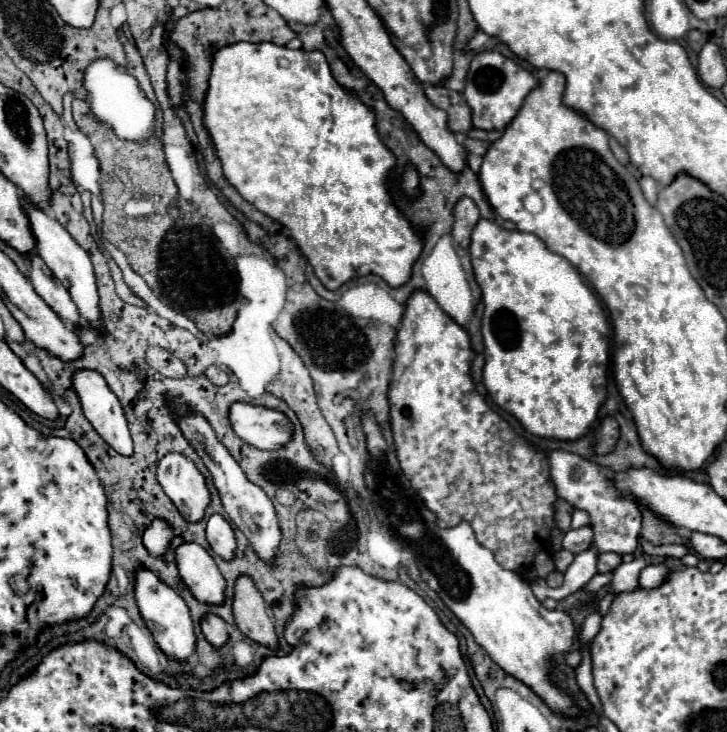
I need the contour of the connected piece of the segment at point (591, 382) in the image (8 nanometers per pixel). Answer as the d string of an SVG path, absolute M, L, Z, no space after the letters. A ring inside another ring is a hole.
M480 220L474 230L472 230L472 240L470 240L470 256L472 256L472 266L474 266L474 276L476 282L482 290L482 302L484 302L484 318L482 318L482 338L484 338L484 372L482 372L482 382L486 386L486 390L490 392L492 400L504 408L506 412L510 412L530 434L534 436L542 436L542 438L556 438L556 440L574 440L578 436L584 436L592 422L598 420L598 410L602 406L602 402L606 400L606 372L610 366L608 360L608 336L610 336L610 326L608 326L608 318L600 306L600 302L596 300L596 296L590 292L590 288L582 282L578 270L564 260L562 256L554 254L548 250L548 246L534 234L524 234L518 230L504 230L500 228L496 222L488 222L488 220Z

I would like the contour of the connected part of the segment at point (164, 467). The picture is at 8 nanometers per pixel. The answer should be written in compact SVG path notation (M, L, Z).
M166 454L158 464L158 482L178 512L188 522L200 522L210 506L210 490L206 478L196 464L182 454Z

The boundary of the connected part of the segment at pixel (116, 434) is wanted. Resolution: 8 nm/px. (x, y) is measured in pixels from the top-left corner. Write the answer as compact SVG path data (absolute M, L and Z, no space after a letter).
M78 370L74 374L74 388L80 396L80 404L82 410L86 414L86 418L90 420L90 424L96 428L96 432L100 434L100 438L112 446L118 454L122 456L132 456L132 438L130 438L130 430L128 430L128 422L124 418L124 410L116 398L116 394L108 388L106 380L94 372L94 370Z

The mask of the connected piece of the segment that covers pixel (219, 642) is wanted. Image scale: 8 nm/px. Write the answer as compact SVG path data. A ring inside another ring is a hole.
M208 614L208 616L202 620L202 632L204 632L206 640L208 640L214 648L222 648L222 646L228 642L228 638L230 638L226 622L224 622L220 616L216 616L216 614Z

